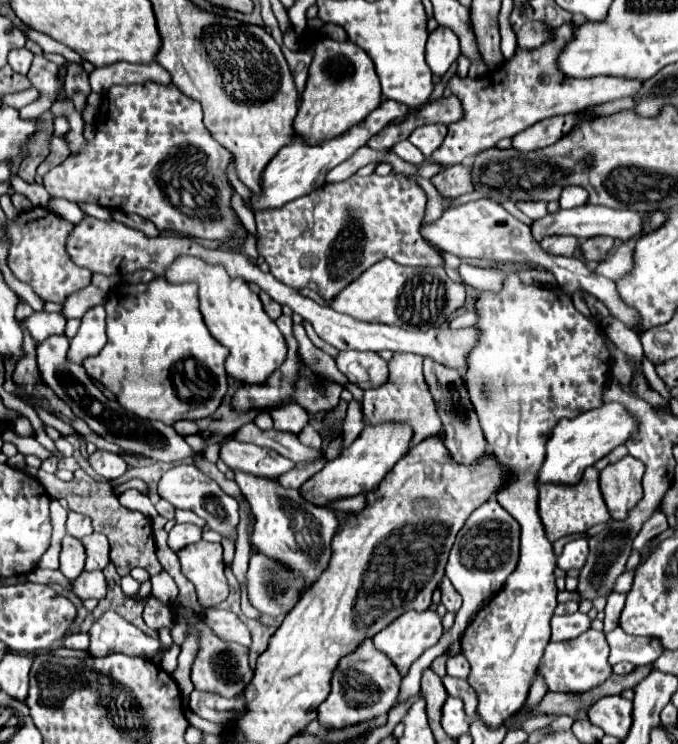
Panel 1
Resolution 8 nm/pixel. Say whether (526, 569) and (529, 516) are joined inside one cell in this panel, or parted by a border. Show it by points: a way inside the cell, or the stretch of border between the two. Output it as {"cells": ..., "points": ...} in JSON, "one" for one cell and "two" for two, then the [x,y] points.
{"cells":"one","points":[[530,543]]}

